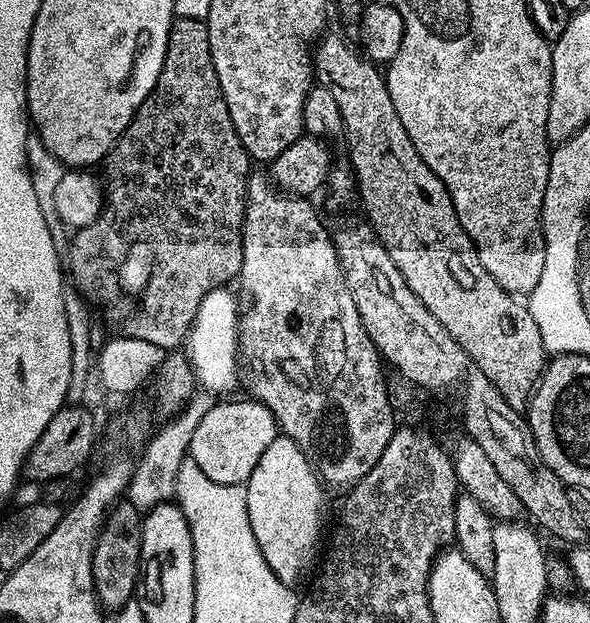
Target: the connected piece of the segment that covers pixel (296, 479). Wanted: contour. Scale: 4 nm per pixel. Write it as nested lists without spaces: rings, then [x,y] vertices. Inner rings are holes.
[[[278,436],[253,468],[245,489],[249,524],[269,568],[283,582],[295,584],[311,565],[316,565],[321,554],[319,525],[323,522],[324,483],[298,444],[292,438]]]

